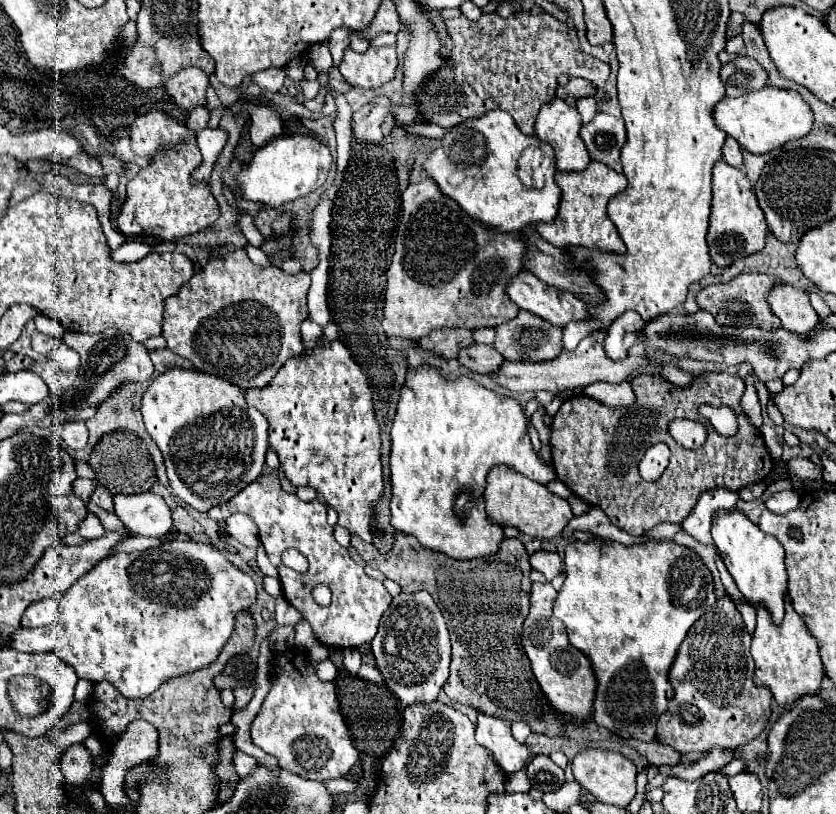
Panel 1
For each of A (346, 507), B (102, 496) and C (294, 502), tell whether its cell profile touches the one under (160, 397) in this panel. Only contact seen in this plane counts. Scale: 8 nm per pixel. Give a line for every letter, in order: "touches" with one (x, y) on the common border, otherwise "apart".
A: touches (261, 413)
B: apart
C: touches (236, 493)

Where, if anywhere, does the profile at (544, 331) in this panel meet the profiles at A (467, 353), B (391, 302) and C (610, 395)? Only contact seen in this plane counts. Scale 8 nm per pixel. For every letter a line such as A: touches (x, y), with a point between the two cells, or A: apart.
A: touches (498, 352)
B: touches (508, 320)
C: apart

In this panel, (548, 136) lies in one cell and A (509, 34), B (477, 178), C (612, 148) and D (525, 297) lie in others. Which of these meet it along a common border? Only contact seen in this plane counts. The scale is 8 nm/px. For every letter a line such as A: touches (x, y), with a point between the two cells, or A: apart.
A: touches (538, 113)
B: touches (551, 147)
C: touches (584, 143)
D: apart

